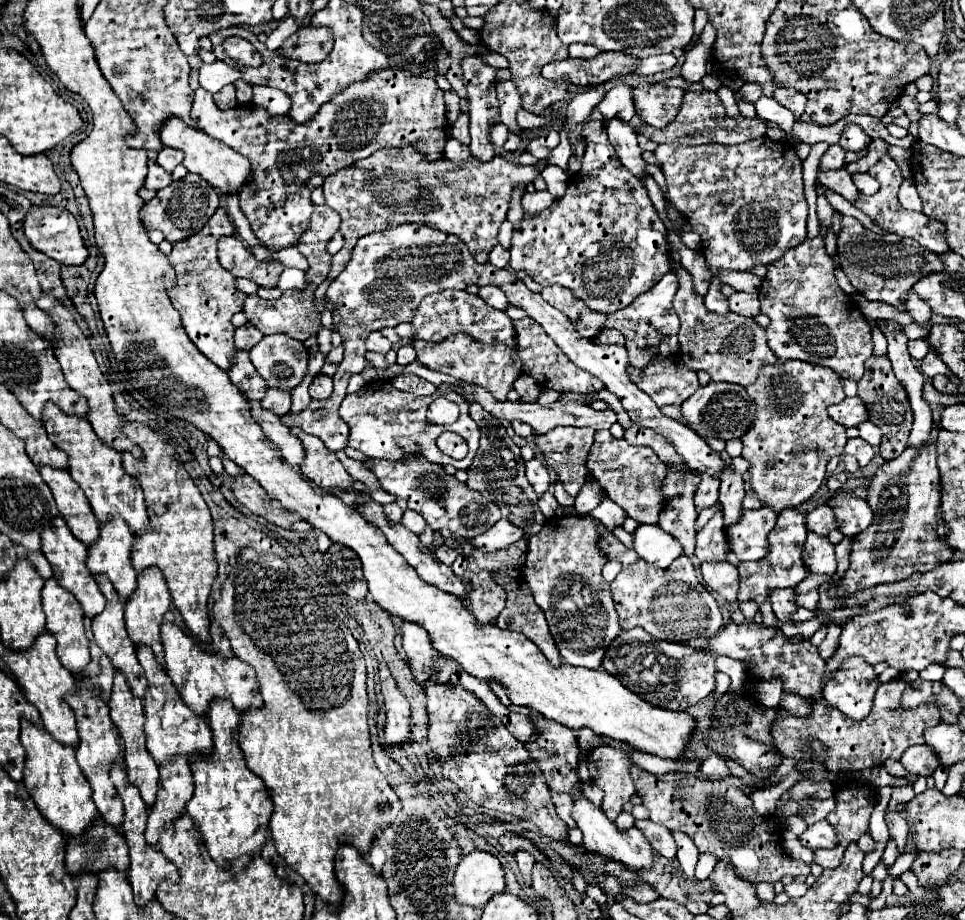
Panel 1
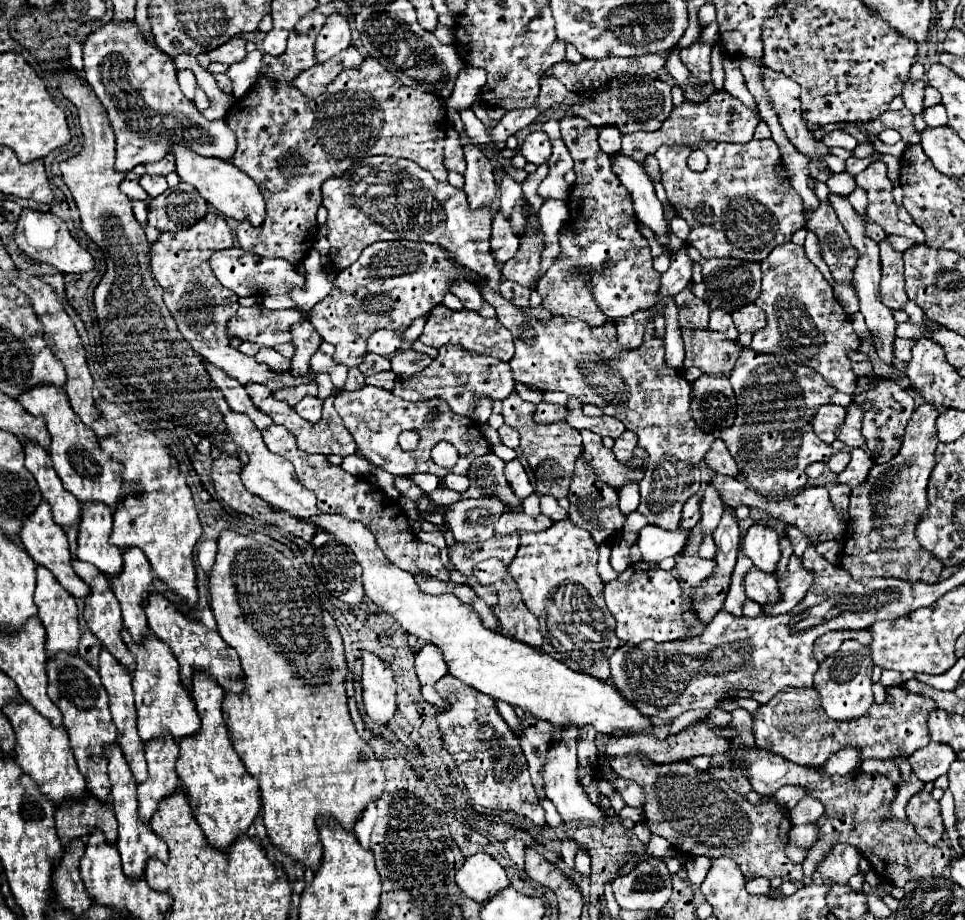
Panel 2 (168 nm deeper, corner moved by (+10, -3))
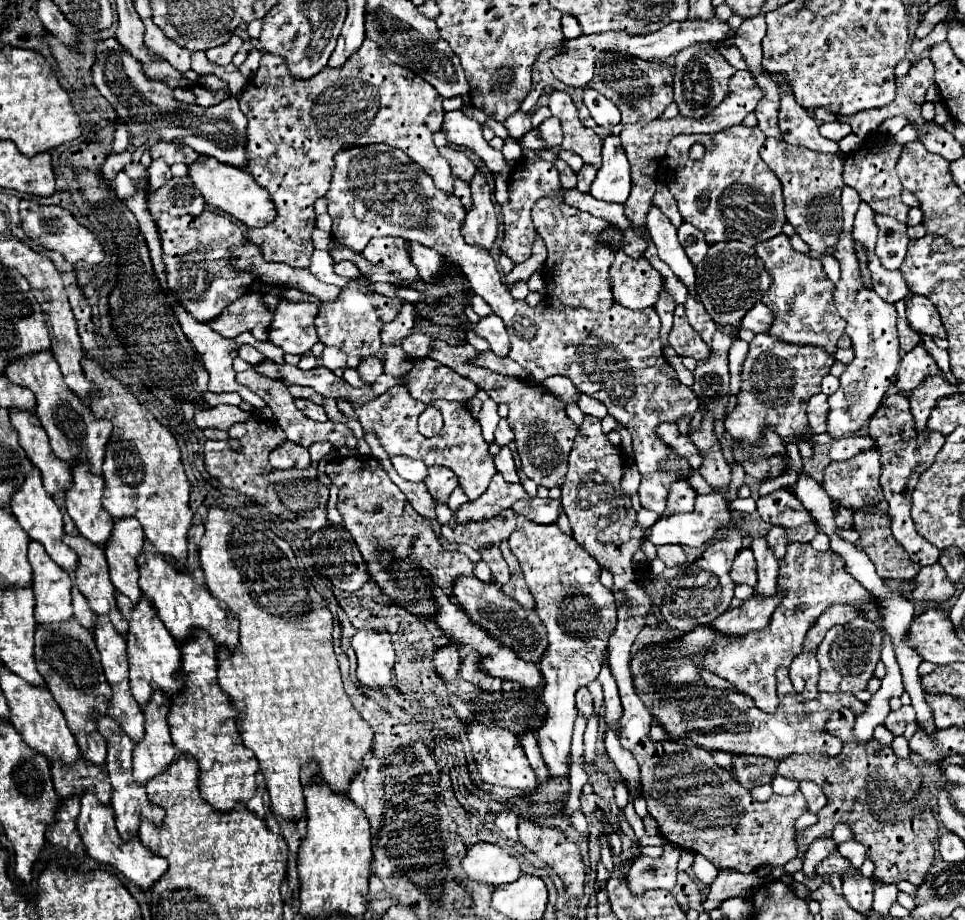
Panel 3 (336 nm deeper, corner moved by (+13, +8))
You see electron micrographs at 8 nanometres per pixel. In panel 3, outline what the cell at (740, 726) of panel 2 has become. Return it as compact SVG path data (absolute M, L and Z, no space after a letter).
M734 755L734 777L746 787L758 787L764 783L772 783L776 777L774 769L778 767L778 761L754 757L754 755Z

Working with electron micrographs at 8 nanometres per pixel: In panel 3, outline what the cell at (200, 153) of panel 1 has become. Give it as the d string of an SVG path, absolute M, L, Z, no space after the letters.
M200 157L196 163L190 165L190 177L210 207L236 217L248 227L266 227L276 217L270 195L266 193L266 189L256 185L254 177L244 169L218 163L214 157Z

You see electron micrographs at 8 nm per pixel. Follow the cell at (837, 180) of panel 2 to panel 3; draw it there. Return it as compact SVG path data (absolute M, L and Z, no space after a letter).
M842 189L842 207L844 207L844 225L842 237L834 247L830 257L838 259L840 263L840 281L834 285L834 303L838 313L846 319L846 335L852 341L854 361L846 367L840 375L840 387L834 395L828 397L830 401L830 415L828 415L828 435L832 439L842 439L860 431L860 427L874 415L878 409L888 385L892 383L898 363L900 363L900 347L898 347L898 331L896 331L896 307L894 303L884 301L872 289L862 285L862 273L858 269L858 259L854 257L854 241L852 241L852 223L858 211L860 197L854 189Z

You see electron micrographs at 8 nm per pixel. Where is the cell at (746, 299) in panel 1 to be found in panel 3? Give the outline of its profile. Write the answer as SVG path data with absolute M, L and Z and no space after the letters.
M758 303L742 319L742 329L750 329L752 333L762 333L768 331L772 323L774 323L774 311L770 311L764 303Z

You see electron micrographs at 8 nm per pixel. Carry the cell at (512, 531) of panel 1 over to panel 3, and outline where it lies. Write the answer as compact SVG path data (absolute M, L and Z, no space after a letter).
M534 497L534 499L522 499L518 501L514 507L512 507L514 513L520 513L524 517L528 517L530 521L536 521L540 525L550 525L550 523L556 523L558 517L560 517L560 511L562 511L562 503L560 499L540 499L540 497Z

